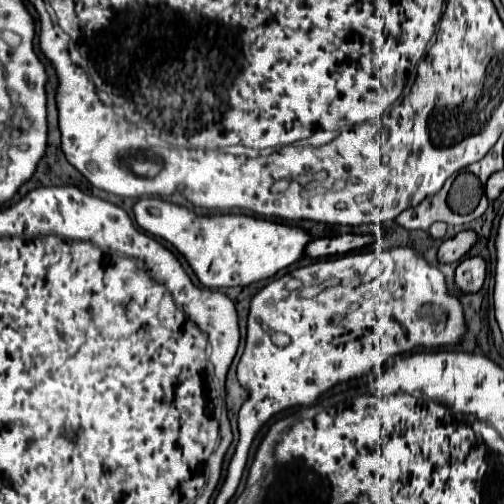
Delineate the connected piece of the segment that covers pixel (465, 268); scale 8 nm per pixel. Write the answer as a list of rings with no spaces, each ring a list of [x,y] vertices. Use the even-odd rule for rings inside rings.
[[[467,257],[455,271],[455,285],[465,293],[477,293],[487,277],[487,263],[481,257]]]

